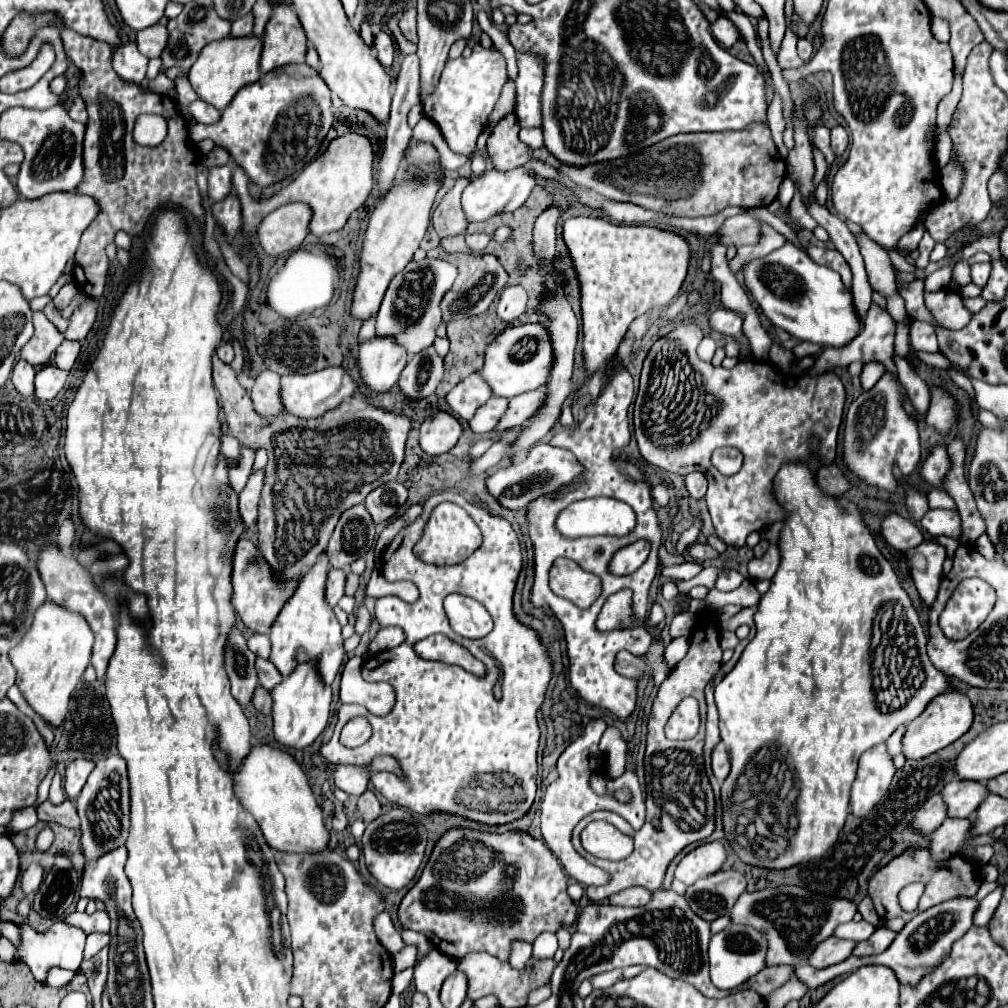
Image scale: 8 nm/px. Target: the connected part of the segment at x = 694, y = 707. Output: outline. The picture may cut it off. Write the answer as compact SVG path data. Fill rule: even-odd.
M686 697L670 716L665 735L670 740L687 740L697 734L700 726L698 701L693 697Z

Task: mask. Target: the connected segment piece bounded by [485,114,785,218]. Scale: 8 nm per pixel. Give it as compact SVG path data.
M505 116L491 132L485 152L497 170L513 170L531 160L541 160L563 172L577 186L597 190L597 194L615 202L633 202L647 210L671 216L711 216L727 206L759 208L769 206L785 178L785 162L771 138L767 122L753 122L743 130L677 134L645 150L623 158L597 162L589 166L569 166L559 162L545 146L531 148L519 140L517 116Z

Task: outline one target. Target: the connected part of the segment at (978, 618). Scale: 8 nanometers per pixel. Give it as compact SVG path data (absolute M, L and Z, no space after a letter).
M967 578L953 592L945 612L939 616L939 626L949 640L963 640L983 624L997 602L995 590L979 580Z

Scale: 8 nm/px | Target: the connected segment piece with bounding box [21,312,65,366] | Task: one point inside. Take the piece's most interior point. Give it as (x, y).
(46, 338)

